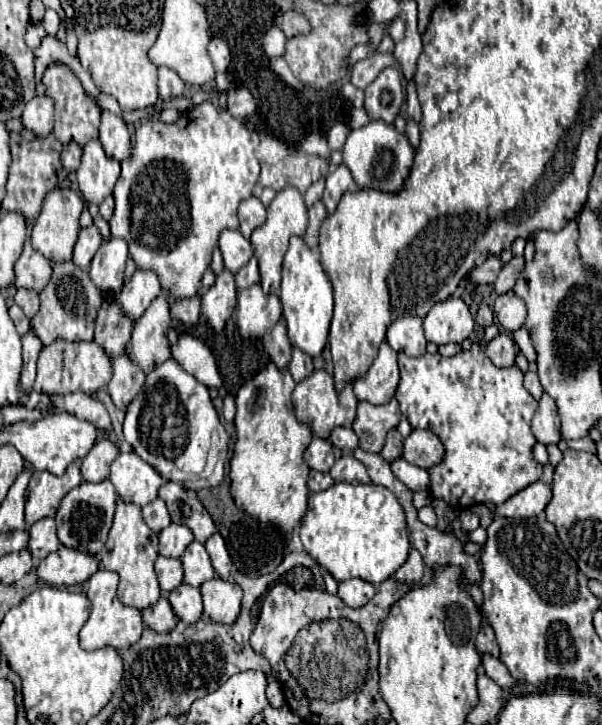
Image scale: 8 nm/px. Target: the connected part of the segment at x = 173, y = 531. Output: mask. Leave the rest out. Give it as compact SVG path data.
M170 523L160 533L160 555L164 557L182 557L186 547L194 541L192 531L186 525Z

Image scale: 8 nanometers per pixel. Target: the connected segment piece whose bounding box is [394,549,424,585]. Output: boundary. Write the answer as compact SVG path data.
M412 549L410 555L408 555L408 561L394 573L394 577L396 577L398 581L404 581L404 583L412 583L412 585L414 585L414 583L420 581L422 573L424 573L422 557L420 557L420 553L418 553L416 549Z

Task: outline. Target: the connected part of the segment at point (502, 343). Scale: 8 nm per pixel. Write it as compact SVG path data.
M500 333L496 339L492 339L486 345L486 351L496 367L512 367L516 363L518 351L516 351L514 341L506 333Z

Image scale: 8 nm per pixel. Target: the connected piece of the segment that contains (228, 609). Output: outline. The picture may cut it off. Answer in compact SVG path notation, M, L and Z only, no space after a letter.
M214 577L202 583L202 599L206 615L216 623L234 623L240 615L242 589L234 581Z

